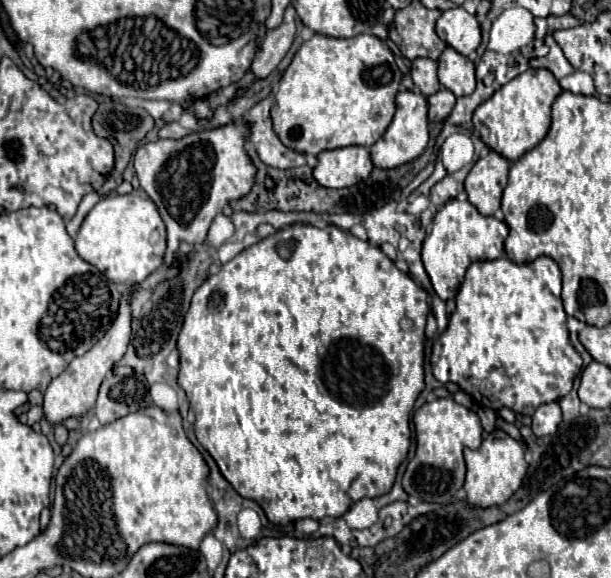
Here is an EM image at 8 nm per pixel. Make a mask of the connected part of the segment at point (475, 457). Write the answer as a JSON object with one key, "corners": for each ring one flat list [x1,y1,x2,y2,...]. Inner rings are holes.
{"corners":[[501,429,489,433,489,437,481,443,479,449,475,451,467,449,465,463,467,463,467,479,465,479,467,501,479,507,491,507,491,505,505,503,519,489,527,473,527,467,529,467,525,461,525,449,521,447,521,443,509,437]]}

